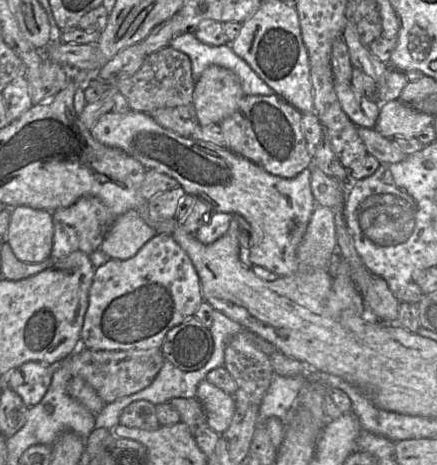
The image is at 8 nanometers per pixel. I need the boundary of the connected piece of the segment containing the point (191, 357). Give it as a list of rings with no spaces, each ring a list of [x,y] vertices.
[[[195,316],[172,327],[161,345],[165,360],[183,371],[202,368],[210,359],[213,348],[210,329]]]

